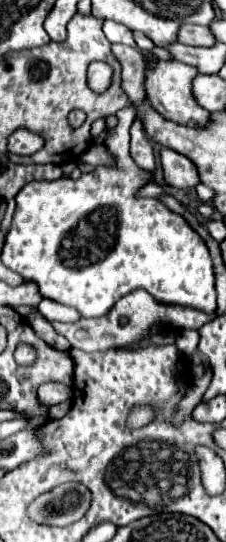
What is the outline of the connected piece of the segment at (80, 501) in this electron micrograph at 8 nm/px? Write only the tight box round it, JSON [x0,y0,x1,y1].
[28,484,88,526]

